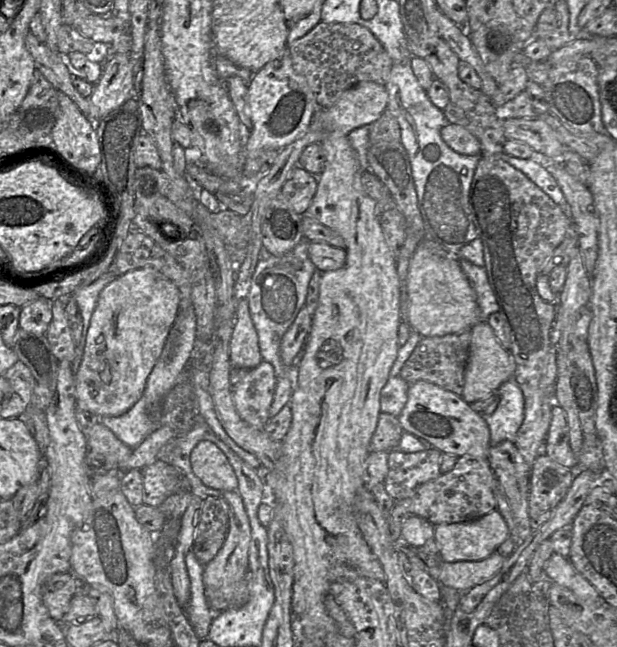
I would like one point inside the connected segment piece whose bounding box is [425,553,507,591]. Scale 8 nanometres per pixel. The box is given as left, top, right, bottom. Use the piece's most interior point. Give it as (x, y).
(463, 575)

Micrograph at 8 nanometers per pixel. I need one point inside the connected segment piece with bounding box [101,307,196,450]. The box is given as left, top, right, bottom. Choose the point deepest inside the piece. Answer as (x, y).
(133, 427)

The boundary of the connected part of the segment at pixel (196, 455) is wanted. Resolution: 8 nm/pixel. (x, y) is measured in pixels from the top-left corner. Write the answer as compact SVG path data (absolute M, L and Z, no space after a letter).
M202 440L192 450L193 473L208 487L237 491L238 479L225 453L212 441Z

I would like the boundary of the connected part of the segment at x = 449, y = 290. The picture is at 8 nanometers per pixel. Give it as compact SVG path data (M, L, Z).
M421 242L411 259L408 272L408 322L411 328L422 337L443 336L473 328L481 320L483 317L475 293L457 258L438 255Z

